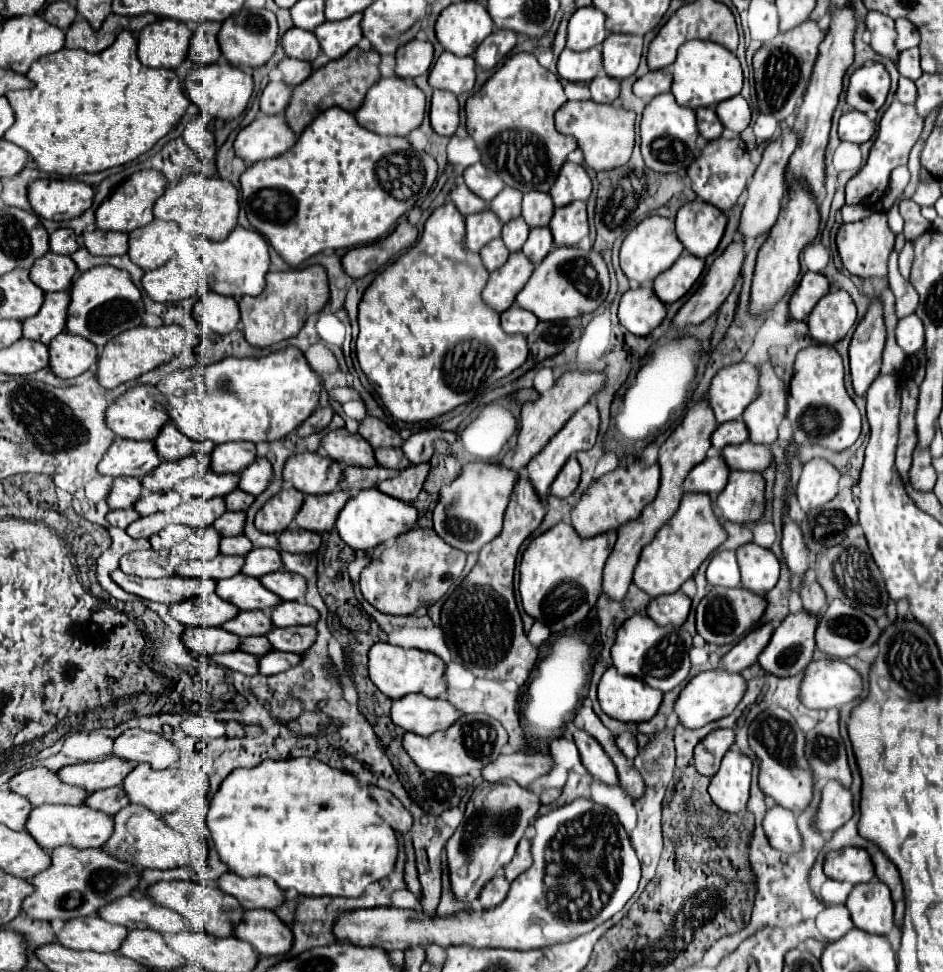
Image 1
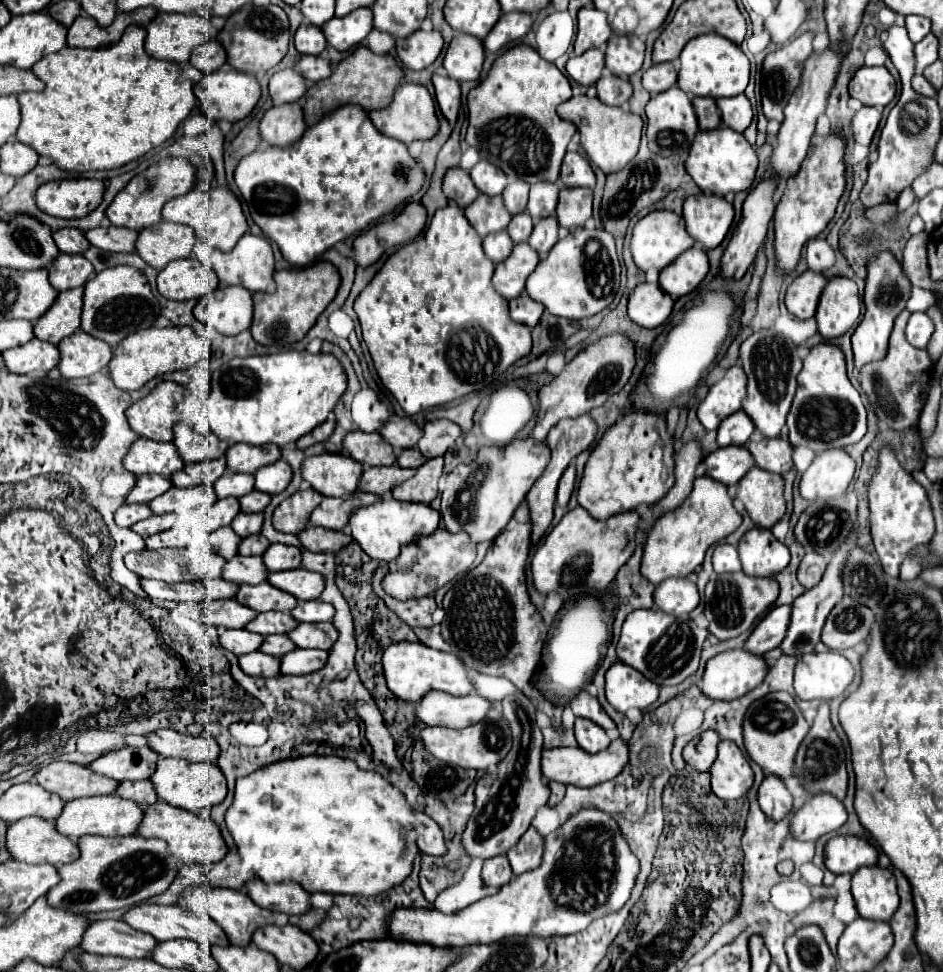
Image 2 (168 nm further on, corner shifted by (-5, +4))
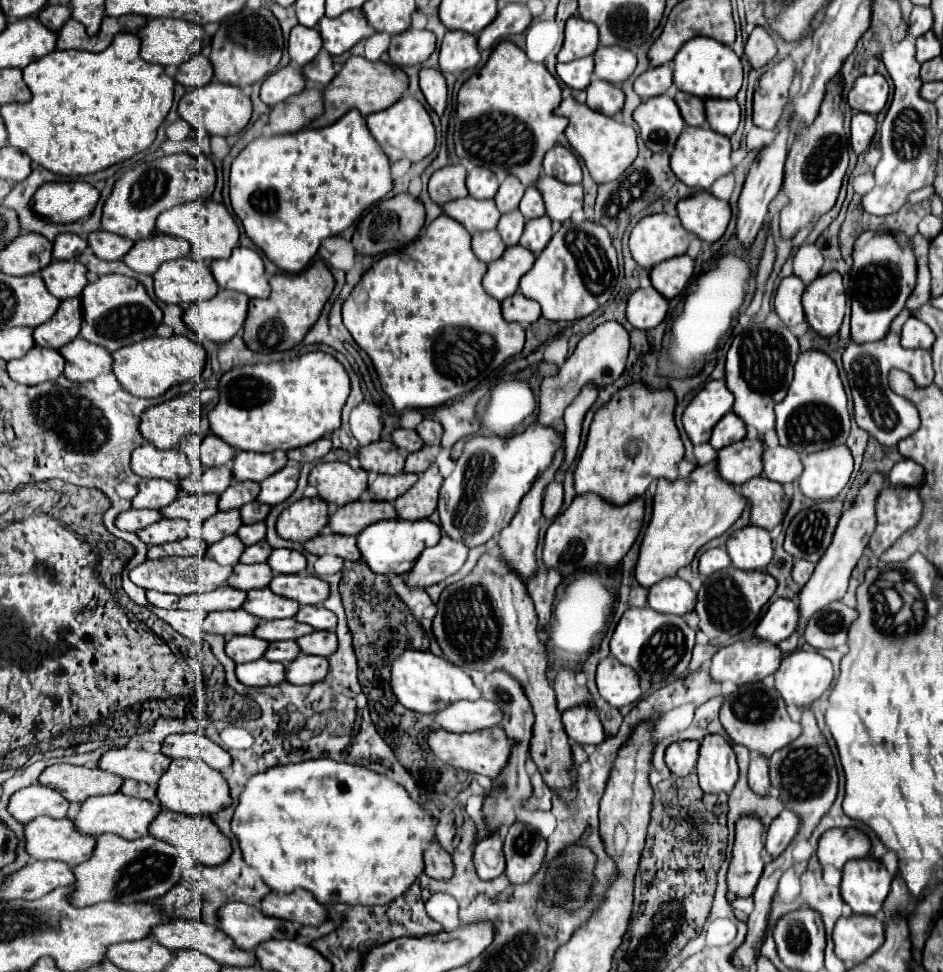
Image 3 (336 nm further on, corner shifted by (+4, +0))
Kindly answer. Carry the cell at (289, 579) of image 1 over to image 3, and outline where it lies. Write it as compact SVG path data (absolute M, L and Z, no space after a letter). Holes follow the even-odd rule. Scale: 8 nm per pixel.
M298 574L274 576L270 588L274 594L282 594L286 598L298 600L300 604L312 606L320 606L330 594L330 586L324 580L316 576L298 576Z

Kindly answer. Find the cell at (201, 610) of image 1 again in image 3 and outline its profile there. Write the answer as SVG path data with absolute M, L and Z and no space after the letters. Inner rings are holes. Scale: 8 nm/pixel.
M226 610L226 612L210 612L204 620L204 632L222 634L226 638L236 634L252 634L260 624L258 616L250 616L244 610Z

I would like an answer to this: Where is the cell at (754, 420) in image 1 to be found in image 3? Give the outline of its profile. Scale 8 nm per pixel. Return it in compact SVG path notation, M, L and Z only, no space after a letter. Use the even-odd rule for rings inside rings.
M754 324L742 334L734 336L726 356L726 388L734 394L734 414L738 414L746 426L764 434L774 428L774 406L786 396L794 364L800 354L798 338L786 326L768 328L766 324Z

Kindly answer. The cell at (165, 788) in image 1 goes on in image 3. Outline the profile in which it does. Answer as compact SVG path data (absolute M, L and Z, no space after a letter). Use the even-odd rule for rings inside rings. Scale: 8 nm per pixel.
M192 758L172 760L168 772L164 772L158 782L158 800L164 808L182 814L216 814L232 804L230 788L224 776L218 770L208 768L206 762Z

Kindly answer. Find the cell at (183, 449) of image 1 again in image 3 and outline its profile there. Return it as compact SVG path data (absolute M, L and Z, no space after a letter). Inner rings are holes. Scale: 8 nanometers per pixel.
M208 434L202 440L202 464L204 466L224 466L224 464L230 464L234 456L236 456L236 450L224 440L220 440L218 436Z

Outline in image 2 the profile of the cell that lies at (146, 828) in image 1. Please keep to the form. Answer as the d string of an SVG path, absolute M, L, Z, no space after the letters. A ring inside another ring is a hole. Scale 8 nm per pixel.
M165 802L149 804L143 810L143 820L137 826L137 836L141 838L161 838L167 842L171 854L183 862L209 866L213 862L219 862L227 854L227 846L221 838L219 828L211 820L203 820L197 814L191 814L187 810L179 810L175 806L169 806Z

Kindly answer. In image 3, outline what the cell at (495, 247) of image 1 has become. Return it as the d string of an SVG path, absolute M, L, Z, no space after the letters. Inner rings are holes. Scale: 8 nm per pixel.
M496 230L478 232L472 236L472 250L482 262L488 264L488 262L498 260L502 256L502 252L506 250L506 244L502 242L502 238L498 236Z

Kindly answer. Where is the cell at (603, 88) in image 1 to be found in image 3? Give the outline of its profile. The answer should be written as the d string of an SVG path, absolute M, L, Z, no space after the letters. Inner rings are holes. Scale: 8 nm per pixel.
M596 78L588 84L586 92L588 92L586 104L606 116L618 114L624 106L624 92L610 82L602 82Z

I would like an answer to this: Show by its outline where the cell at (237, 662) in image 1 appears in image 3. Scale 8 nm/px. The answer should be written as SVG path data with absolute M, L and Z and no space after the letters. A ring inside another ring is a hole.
M266 658L238 664L236 676L246 686L276 686L286 680L286 668L280 662L268 662Z

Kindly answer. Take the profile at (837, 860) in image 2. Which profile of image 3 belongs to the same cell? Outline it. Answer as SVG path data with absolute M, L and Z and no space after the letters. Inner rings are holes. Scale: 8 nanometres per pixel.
M830 828L818 844L820 864L842 868L852 858L864 858L870 852L870 838L856 828Z

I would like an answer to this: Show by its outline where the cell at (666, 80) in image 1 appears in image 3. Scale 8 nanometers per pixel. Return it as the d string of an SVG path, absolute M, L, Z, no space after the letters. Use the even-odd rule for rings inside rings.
M658 66L650 68L644 74L640 74L634 82L634 90L642 100L648 100L652 96L664 94L672 86L672 70L670 66Z

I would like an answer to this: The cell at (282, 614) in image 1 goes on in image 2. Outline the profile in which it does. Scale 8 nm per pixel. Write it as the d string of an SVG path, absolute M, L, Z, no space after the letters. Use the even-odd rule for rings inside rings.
M309 600L309 602L299 602L293 610L291 616L299 622L325 622L331 620L335 614L335 608L331 604L325 604L321 600Z

